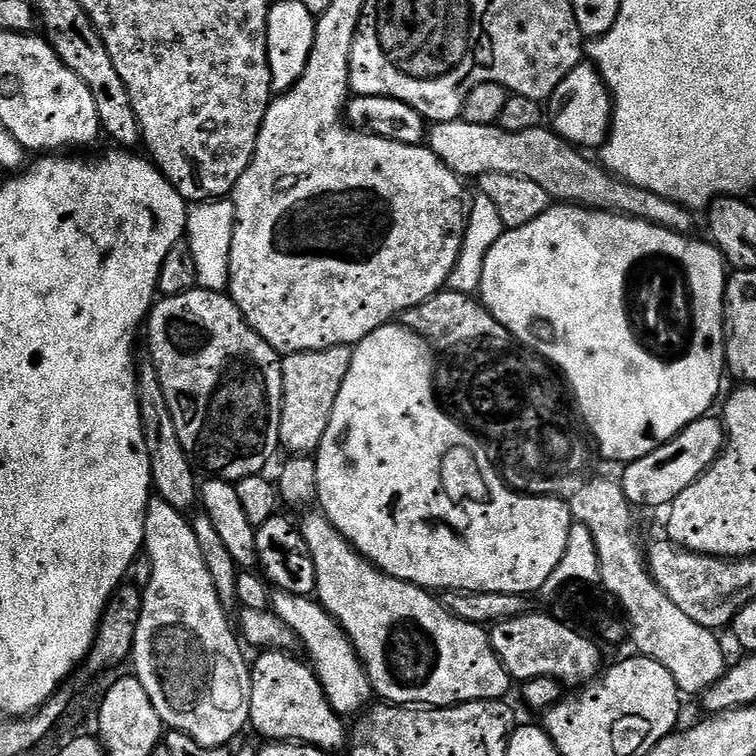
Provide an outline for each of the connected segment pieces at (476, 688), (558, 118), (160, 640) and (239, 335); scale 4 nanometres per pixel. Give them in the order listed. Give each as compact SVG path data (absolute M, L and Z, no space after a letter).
M312 511L307 513L309 516L304 521L299 521L298 527L306 542L306 550L310 550L310 558L314 558L315 599L339 622L364 666L373 693L377 697L380 695L381 701L401 706L450 708L454 704L507 697L507 692L514 688L514 681L504 669L504 663L496 657L491 637L481 625L454 618L437 597L436 600L432 597L435 595L429 589L407 584L405 580L381 572L365 560L350 541L342 538L324 515Z
M581 62L577 68L570 70L570 74L566 74L566 78L558 86L558 90L554 90L554 94L549 96L546 101L546 116L550 121L552 131L569 144L579 146L584 150L589 150L588 148L596 150L603 145L608 138L608 130L612 126L612 95L608 92L600 73L591 63Z
M149 499L144 515L143 551L150 558L152 569L150 582L142 589L142 618L138 618L138 634L130 657L131 663L136 663L134 675L146 686L146 694L150 694L150 702L154 702L160 721L171 731L188 734L202 746L223 748L231 745L231 740L249 727L252 674L249 661L244 661L245 649L234 631L233 621L231 624L224 613L226 605L218 598L214 578L210 578L206 558L202 558L198 538L194 538L191 519L170 506L170 502Z
M199 286L192 288L186 294L178 294L177 296L166 296L160 299L157 299L153 303L152 310L148 314L146 321L146 332L148 328L148 348L152 353L150 353L150 359L153 366L158 370L158 378L162 382L162 394L166 394L166 406L170 406L170 418L174 418L174 430L178 430L178 442L182 442L182 446L186 450L186 454L190 457L197 465L200 464L202 467L208 471L208 474L211 474L213 477L219 478L225 482L235 482L246 478L247 476L258 476L265 471L264 467L268 464L268 459L271 458L275 452L278 452L278 445L280 442L280 399L282 398L282 366L280 361L282 359L281 353L275 352L267 342L259 336L256 331L251 328L248 323L244 320L244 315L242 310L238 310L238 306L232 300L231 295L225 294L224 292L211 292L205 288Z

